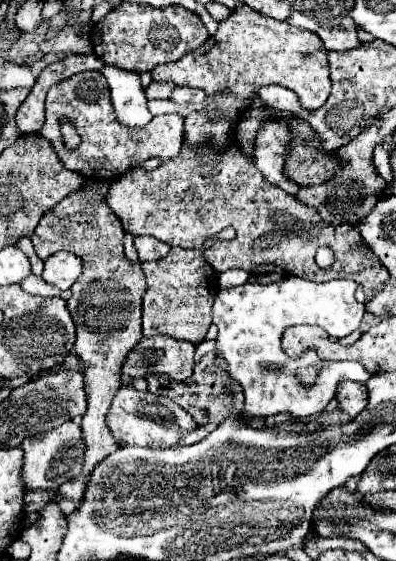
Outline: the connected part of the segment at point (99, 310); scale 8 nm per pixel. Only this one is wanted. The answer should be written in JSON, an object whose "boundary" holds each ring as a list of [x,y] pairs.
{"boundary":[[[82,189],[70,193],[68,197],[64,197],[56,207],[52,207],[38,223],[38,227],[34,229],[32,235],[32,243],[36,249],[36,255],[44,261],[48,259],[54,251],[72,251],[78,257],[82,257],[84,261],[84,273],[76,279],[76,283],[72,285],[72,297],[68,299],[68,311],[74,319],[76,325],[76,345],[74,351],[76,355],[80,355],[86,363],[88,363],[88,371],[84,373],[84,391],[86,391],[86,399],[88,399],[88,409],[82,415],[82,431],[84,431],[84,443],[86,443],[86,453],[84,453],[84,473],[90,475],[92,469],[96,467],[96,463],[100,463],[100,459],[104,459],[106,455],[110,455],[112,451],[118,449],[116,441],[112,439],[112,433],[108,431],[104,417],[110,409],[112,403],[112,395],[116,393],[116,387],[122,379],[122,371],[120,367],[124,365],[126,355],[140,343],[142,339],[142,295],[146,291],[146,277],[142,273],[140,265],[132,265],[126,255],[124,255],[124,227],[122,221],[116,217],[116,213],[108,207],[106,199],[96,199],[94,203],[88,201],[86,193]]]}

